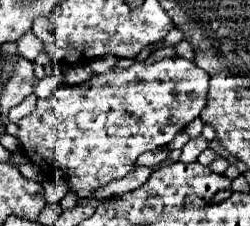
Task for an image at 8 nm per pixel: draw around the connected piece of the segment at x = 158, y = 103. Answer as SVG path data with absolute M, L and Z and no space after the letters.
M165 57L155 63L133 61L127 69L115 67L103 75L93 75L89 81L79 85L59 85L51 97L39 99L33 113L17 123L17 137L25 155L35 165L43 167L43 171L49 171L51 165L59 167L69 189L73 189L79 199L87 199L95 187L123 179L129 171L133 171L141 153L165 147L175 133L183 131L187 123L203 111L207 103L207 85L209 75L183 57Z

